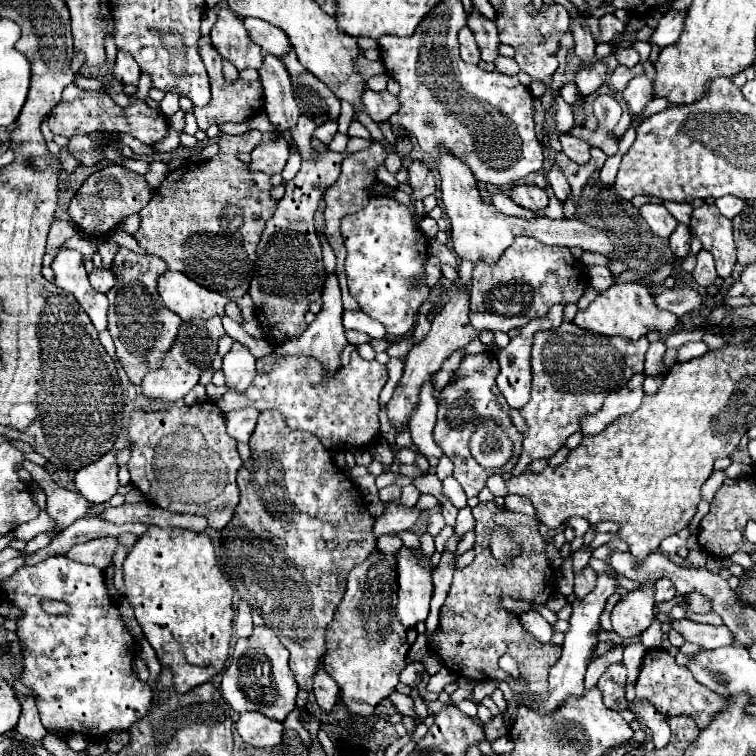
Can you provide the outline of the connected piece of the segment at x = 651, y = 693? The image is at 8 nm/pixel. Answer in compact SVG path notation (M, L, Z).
M664 648L646 650L640 676L636 680L636 698L654 704L654 708L664 716L690 716L700 730L704 730L712 722L712 718L728 706L726 698L698 684L692 672L686 666L678 666L674 656L670 656Z

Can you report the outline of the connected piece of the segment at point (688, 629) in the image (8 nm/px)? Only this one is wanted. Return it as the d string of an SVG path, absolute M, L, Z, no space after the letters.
M656 613L656 618L663 623L665 621L672 624L672 628L678 632L682 630L686 636L686 642L698 644L706 650L716 650L720 646L728 646L734 642L732 632L722 624L722 626L710 626L710 624L700 624L692 620L670 620L670 616L665 613Z

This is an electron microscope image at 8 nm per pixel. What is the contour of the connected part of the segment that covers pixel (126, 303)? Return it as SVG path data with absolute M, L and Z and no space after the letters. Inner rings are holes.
M120 248L114 258L112 274L116 278L116 286L106 294L110 300L108 332L116 344L120 364L134 384L140 384L150 370L162 366L164 356L170 352L182 324L180 316L168 312L156 290L162 272L166 272L166 264L152 254L138 256L126 248Z

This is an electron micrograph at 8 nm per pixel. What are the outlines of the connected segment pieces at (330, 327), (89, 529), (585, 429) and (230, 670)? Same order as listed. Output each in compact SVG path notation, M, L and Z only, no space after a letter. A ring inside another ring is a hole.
M332 272L332 274L326 274L326 282L324 282L324 290L322 290L322 310L316 314L316 320L298 338L278 344L276 352L284 354L284 356L288 356L288 354L312 356L328 370L328 378L334 376L334 372L340 368L340 352L348 344L344 326L342 326L342 312L344 312L344 308L342 308L342 300L340 300L338 278L336 278L336 272Z
M80 518L76 520L72 526L68 526L64 532L60 532L58 536L52 538L52 542L42 548L36 550L32 556L26 558L26 566L30 564L38 564L42 560L46 560L48 556L62 556L66 554L72 546L100 538L100 536L120 536L122 532L132 532L136 536L142 536L148 530L148 524L124 524L124 526L116 526L116 524L108 524L106 520L96 520L96 518Z
M636 374L636 376L632 376L632 380L628 380L628 384L624 384L624 388L620 388L620 392L608 394L606 400L604 400L602 410L596 416L586 416L582 420L580 432L584 436L602 432L618 416L632 414L640 406L642 396L644 396L642 382L644 382L644 374Z
M254 626L250 638L240 638L234 646L230 664L222 674L222 696L238 712L262 712L268 718L282 722L296 708L298 684L288 668L288 650L280 644L268 626Z

